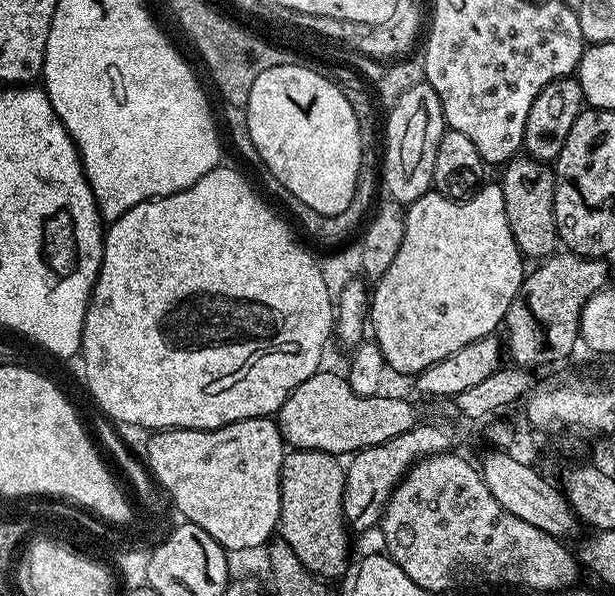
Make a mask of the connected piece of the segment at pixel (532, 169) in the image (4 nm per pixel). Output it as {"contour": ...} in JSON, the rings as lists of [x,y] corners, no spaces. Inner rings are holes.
{"contour":[[[521,153],[504,164],[505,171],[499,176],[503,189],[505,212],[511,233],[515,237],[515,245],[521,250],[526,260],[540,261],[556,252],[559,247],[557,226],[553,216],[555,205],[554,172],[548,162],[530,159]]]}

